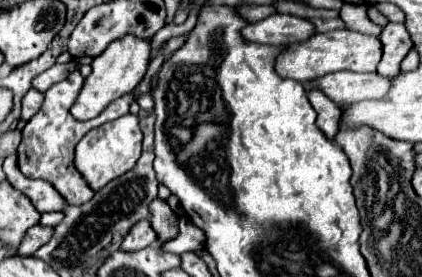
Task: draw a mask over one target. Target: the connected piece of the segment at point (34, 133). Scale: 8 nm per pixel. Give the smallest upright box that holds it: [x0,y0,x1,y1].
[18,71,134,205]

